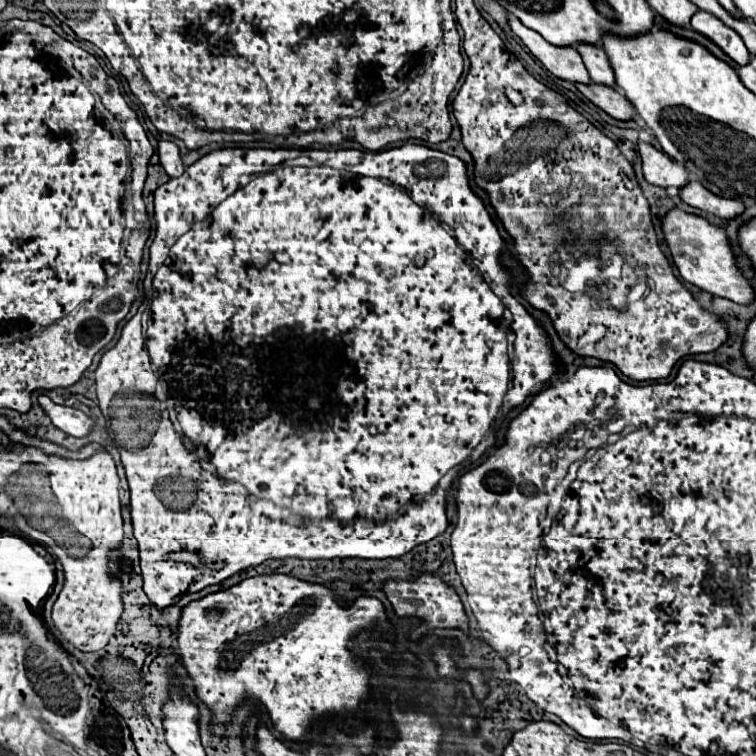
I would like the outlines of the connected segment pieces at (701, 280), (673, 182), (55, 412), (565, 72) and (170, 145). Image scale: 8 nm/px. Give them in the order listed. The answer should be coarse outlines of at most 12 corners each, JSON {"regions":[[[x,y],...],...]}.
{"regions":[[[680,208],[662,220],[686,282],[748,304],[726,232]],[[642,140],[642,172],[646,182],[680,188],[688,182],[684,166]],[[48,394],[38,404],[52,424],[70,436],[86,436],[92,420],[78,408],[54,404]],[[508,12],[512,32],[558,78],[590,82],[572,46],[552,46]],[[160,142],[158,156],[168,176],[180,176],[184,164],[174,142]]]}

